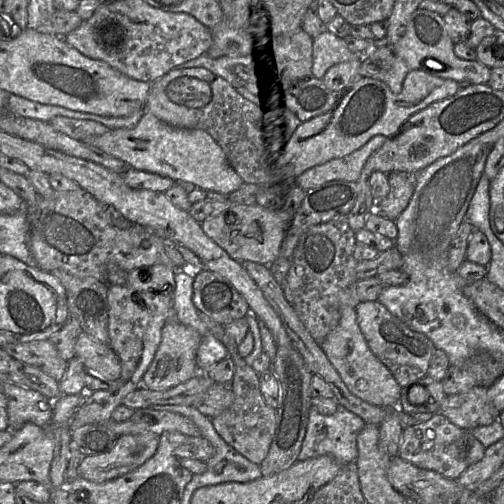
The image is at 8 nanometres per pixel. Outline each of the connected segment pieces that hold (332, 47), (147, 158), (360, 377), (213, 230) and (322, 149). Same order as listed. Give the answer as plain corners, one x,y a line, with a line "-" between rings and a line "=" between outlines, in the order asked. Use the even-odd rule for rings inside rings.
329,31
313,38
312,77
322,79
328,69
336,64
360,58
362,54
351,52
344,39
=
146,111
138,124
130,129
109,130
101,136
82,141
124,161
129,168
147,171
189,183
207,191
228,195
241,187
242,178
228,162
221,146
201,129
171,126
=
345,306
338,324
320,345
338,371
347,388
360,399
382,408
395,408
401,396
401,386
391,371
371,351
357,321
355,308
=
232,204
222,213
206,218
201,227
208,237
240,262
251,261
271,265
279,256
280,248
289,226
289,216
279,209
269,209
258,204
=
413,70
405,77
402,91
395,94
380,80
359,77
338,93
337,104
331,111
300,123
276,154
273,175
279,179
292,179
314,166
351,154
376,135
392,138
406,126
411,116
432,103
455,95
462,86
454,80
433,76
424,70

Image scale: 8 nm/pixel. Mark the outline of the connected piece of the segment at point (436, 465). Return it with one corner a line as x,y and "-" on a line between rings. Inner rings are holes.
434,413
427,421
403,429
398,455
419,468
457,479
468,467
466,432
447,417

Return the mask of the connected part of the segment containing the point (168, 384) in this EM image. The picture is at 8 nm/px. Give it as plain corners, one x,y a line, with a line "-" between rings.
176,318
168,320
162,328
161,342
155,356
143,375
141,387
167,390
194,377
199,372
196,355
200,342
201,335
194,328
182,324

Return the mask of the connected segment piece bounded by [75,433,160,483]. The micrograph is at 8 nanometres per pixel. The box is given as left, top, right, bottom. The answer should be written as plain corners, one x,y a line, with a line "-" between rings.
154,433
119,436
107,452
82,457
75,475
95,483
120,477
151,458
157,450
159,438

